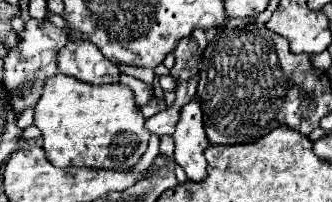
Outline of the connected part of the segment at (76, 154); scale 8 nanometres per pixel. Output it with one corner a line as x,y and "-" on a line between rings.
57,75
47,79
43,95
35,107
33,123
41,129
43,137
43,149
47,151
47,159
55,163
55,167
93,167
93,169
131,169
137,165
141,155
147,149
149,141
149,131
145,129
145,119
139,111
139,107
133,101
133,91
121,83
115,85
87,85
79,83
77,79

